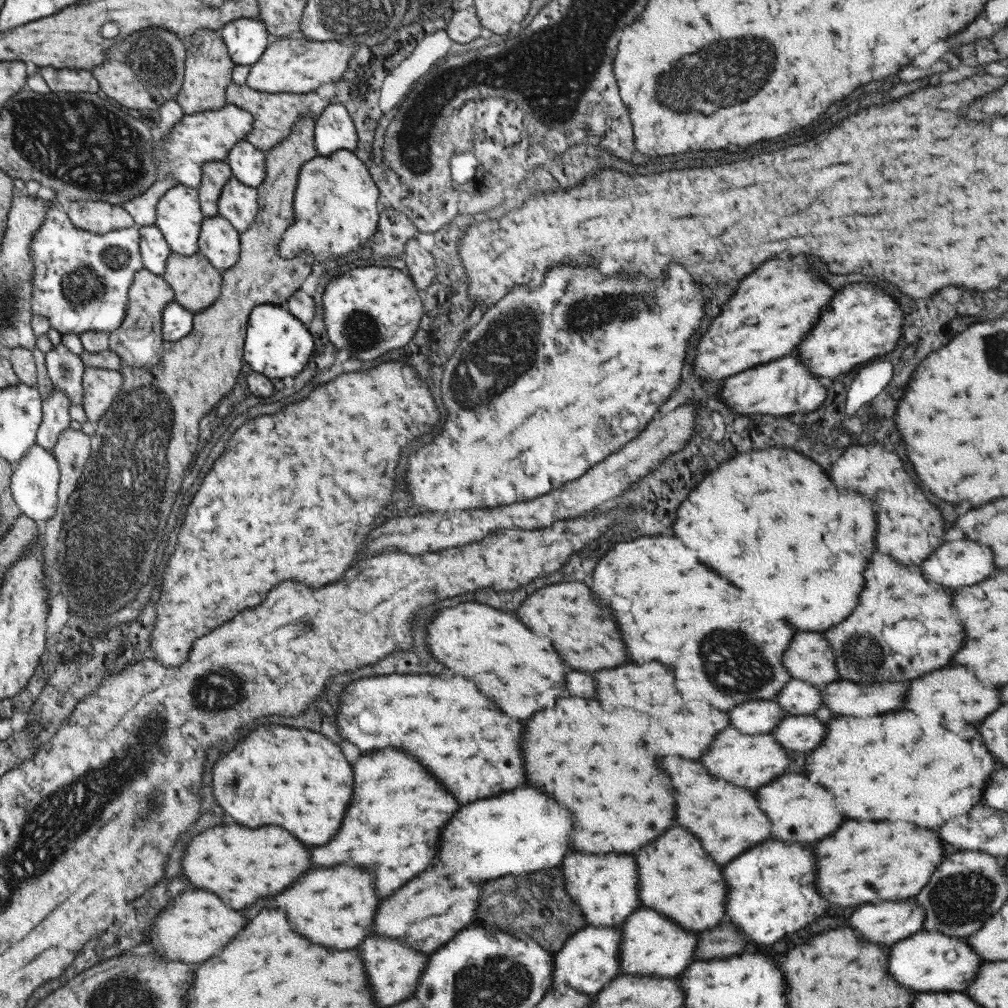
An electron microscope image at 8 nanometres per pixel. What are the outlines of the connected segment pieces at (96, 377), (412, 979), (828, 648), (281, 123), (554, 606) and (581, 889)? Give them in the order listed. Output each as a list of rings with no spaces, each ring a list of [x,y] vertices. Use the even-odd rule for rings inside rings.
[[[85,368],[82,376],[82,406],[88,421],[94,425],[111,411],[112,402],[124,384],[122,373],[103,368]]]
[[[384,935],[364,940],[364,944],[358,950],[362,952],[362,956],[366,960],[366,968],[370,974],[372,988],[374,988],[374,996],[380,1006],[392,1006],[404,998],[410,998],[418,988],[418,980],[422,978],[422,972],[424,972],[430,956],[430,954],[423,954],[408,947],[400,939]]]
[[[824,633],[798,634],[794,644],[788,644],[788,650],[782,656],[782,663],[794,679],[808,681],[813,686],[824,686],[838,681],[834,649],[824,637]]]
[[[236,83],[226,87],[226,104],[236,105],[239,109],[244,109],[252,113],[252,130],[246,136],[252,145],[263,151],[272,150],[276,144],[280,144],[280,140],[284,140],[294,124],[302,118],[302,116],[310,116],[317,119],[322,110],[332,102],[332,97],[321,96],[314,91],[306,94],[294,94],[292,92],[269,93],[260,92],[259,90],[250,88],[248,85],[239,85]]]
[[[564,582],[546,586],[524,600],[518,616],[534,634],[548,636],[568,666],[576,670],[592,672],[628,662],[626,650],[622,650],[622,634],[610,608],[600,608],[586,584]]]
[[[574,850],[564,855],[559,868],[564,873],[567,895],[581,907],[588,925],[616,928],[640,909],[638,868],[634,856],[622,853],[595,855]]]

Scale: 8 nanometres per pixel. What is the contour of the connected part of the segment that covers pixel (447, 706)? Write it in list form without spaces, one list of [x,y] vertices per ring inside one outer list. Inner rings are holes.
[[[390,674],[362,678],[358,682],[348,684],[342,696],[340,714],[334,723],[338,724],[339,734],[342,732],[346,740],[356,744],[362,750],[362,754],[386,746],[398,748],[398,742],[402,750],[408,750],[412,754],[416,752],[418,760],[426,764],[462,804],[488,796],[498,796],[500,792],[510,792],[512,788],[526,784],[522,752],[524,720],[506,716],[496,704],[492,704],[492,700],[488,700],[488,696],[480,688],[464,680],[460,674],[454,674],[448,680],[430,674]]]

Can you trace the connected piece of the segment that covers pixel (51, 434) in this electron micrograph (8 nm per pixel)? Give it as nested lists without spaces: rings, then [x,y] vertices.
[[[52,386],[50,396],[44,398],[41,405],[43,420],[37,431],[37,444],[44,451],[54,455],[59,436],[70,429],[70,398],[62,390]]]

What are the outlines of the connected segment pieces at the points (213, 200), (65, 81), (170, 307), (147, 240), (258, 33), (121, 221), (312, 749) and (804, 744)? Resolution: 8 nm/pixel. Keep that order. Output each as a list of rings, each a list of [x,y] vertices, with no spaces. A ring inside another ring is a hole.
[[[226,161],[207,162],[202,168],[200,188],[197,189],[201,212],[205,218],[218,216],[218,198],[224,184],[232,178],[230,165]]]
[[[41,67],[40,73],[52,92],[82,91],[96,93],[99,90],[98,79],[96,79],[93,72],[88,70]]]
[[[166,304],[162,312],[162,338],[168,342],[176,342],[192,332],[193,312],[181,304]]]
[[[155,224],[139,226],[138,231],[140,231],[140,256],[143,268],[158,276],[163,276],[166,260],[172,253],[167,240]]]
[[[232,20],[225,24],[219,33],[235,65],[255,64],[268,46],[268,32],[262,20]]]
[[[71,201],[66,203],[66,212],[72,224],[96,234],[136,226],[130,213],[123,207],[104,201]]]
[[[286,726],[256,728],[246,740],[240,742],[240,746],[222,756],[212,768],[214,796],[216,800],[220,800],[220,806],[234,818],[234,822],[250,828],[276,824],[292,832],[302,842],[316,846],[330,842],[340,830],[342,818],[346,816],[348,804],[352,802],[352,784],[354,770],[346,756],[340,752],[340,746],[330,742],[322,733],[316,734]]]
[[[814,714],[786,716],[770,730],[770,735],[774,735],[786,750],[810,752],[824,740],[826,722],[818,720]]]

